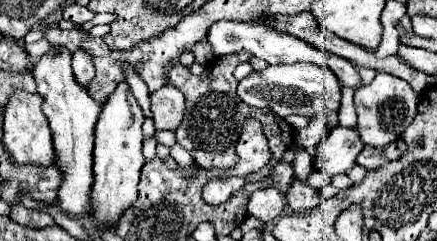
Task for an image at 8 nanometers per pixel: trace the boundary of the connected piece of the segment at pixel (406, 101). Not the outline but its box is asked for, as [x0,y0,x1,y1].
[354,72,420,146]

